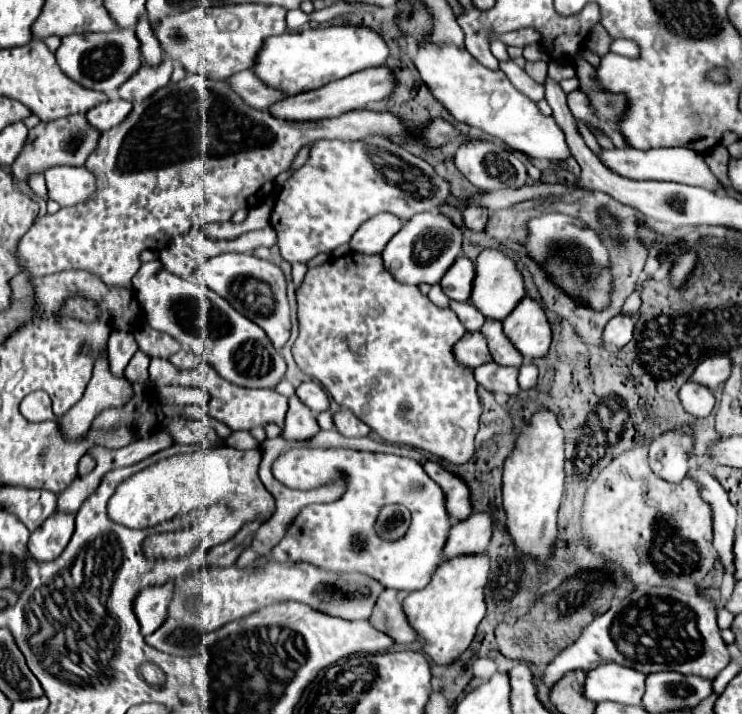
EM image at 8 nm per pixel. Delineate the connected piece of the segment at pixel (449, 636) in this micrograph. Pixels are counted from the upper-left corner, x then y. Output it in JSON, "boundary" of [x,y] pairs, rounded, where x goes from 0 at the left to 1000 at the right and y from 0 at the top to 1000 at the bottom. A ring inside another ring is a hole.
{"boundary":[[[655,776],[601,784],[590,793],[574,824],[553,829],[542,843],[542,854],[571,905],[571,916],[590,933],[606,933],[633,905],[642,880],[655,860],[652,821],[658,818],[658,798],[660,790]]]}

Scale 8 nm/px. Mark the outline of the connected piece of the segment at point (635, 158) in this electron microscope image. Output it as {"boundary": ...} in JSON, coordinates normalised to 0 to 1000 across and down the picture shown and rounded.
{"boundary":[[[881,207],[881,210],[811,210],[809,224],[814,232],[819,232],[825,241],[849,249],[849,252],[903,252],[903,255],[916,255],[916,258],[930,258],[930,261],[946,261],[960,269],[976,269],[978,263],[973,255],[960,244],[957,232],[951,230],[949,218],[930,210],[930,207]]]}

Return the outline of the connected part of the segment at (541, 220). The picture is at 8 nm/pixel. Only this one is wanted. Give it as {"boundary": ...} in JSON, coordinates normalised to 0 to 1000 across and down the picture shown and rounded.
{"boundary":[[[752,297],[722,303],[712,308],[712,331],[706,347],[712,361],[736,381],[739,392],[757,403],[765,415],[774,415],[774,420],[790,420],[790,426],[803,437],[822,426],[827,389],[822,387],[819,347],[814,347],[811,333],[784,308]]]}

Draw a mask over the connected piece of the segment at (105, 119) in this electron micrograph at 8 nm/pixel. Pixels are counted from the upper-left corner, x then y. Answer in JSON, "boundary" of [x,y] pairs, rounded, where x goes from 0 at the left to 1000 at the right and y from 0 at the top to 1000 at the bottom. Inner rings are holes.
{"boundary":[[[154,137],[154,140],[140,143],[140,146],[129,148],[129,151],[124,151],[121,157],[116,157],[116,168],[132,185],[143,185],[143,182],[154,179],[156,174],[162,174],[173,162],[175,154],[178,154],[175,143]]]}

